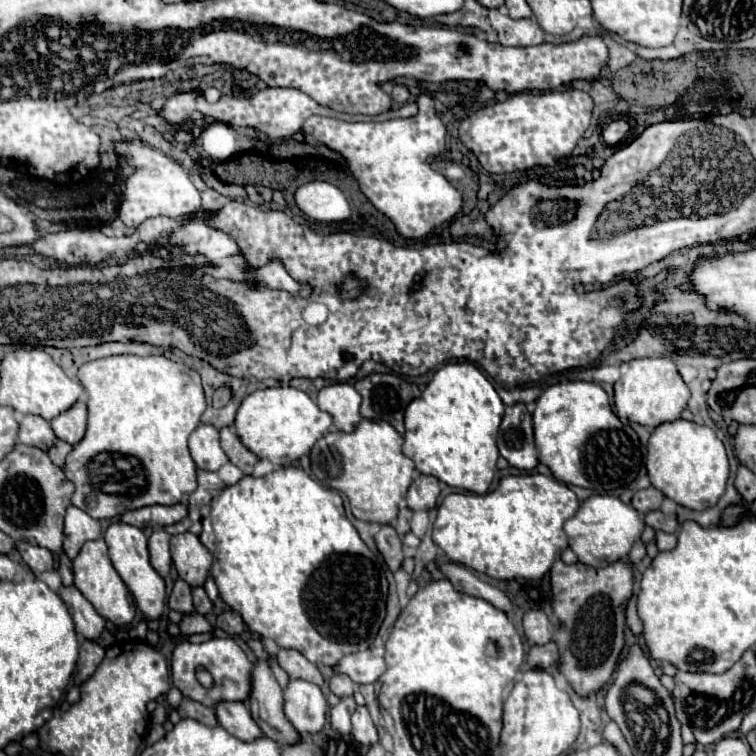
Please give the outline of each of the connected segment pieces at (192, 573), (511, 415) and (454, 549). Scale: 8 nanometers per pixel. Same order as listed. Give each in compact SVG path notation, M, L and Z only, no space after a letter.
M186 531L180 535L172 535L170 539L172 561L178 569L178 575L190 585L202 585L210 573L212 555L200 543L198 535Z
M516 403L506 411L498 433L500 455L512 467L530 471L538 465L538 451L532 435L532 415L524 403Z
M540 473L508 475L500 479L498 487L492 493L446 495L438 507L432 539L448 555L450 561L472 567L474 571L486 573L494 579L518 579L518 577L540 579L548 573L552 563L560 559L560 553L568 547L568 537L562 525L578 511L578 505L580 501L570 491L570 487L562 481L556 481L554 477L546 477Z

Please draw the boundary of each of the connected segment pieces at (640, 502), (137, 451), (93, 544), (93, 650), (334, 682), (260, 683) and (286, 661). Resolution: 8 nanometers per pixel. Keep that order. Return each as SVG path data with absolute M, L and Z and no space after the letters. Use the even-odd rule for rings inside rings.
M648 487L648 489L642 489L642 491L636 491L634 497L632 497L632 507L640 513L648 513L648 511L656 511L660 509L664 501L664 493L654 489L654 487Z
M122 354L114 355L114 357L104 357L104 359L94 359L94 361L88 361L84 363L80 369L78 369L78 379L82 383L82 387L86 389L88 393L88 427L86 427L86 435L82 437L80 443L76 443L72 447L72 451L68 453L66 457L66 465L64 465L64 473L68 475L68 479L72 479L72 483L76 485L76 491L72 495L72 505L80 507L82 511L86 511L90 517L94 519L112 519L112 517L118 517L126 511L132 511L132 509L140 509L140 507L146 507L146 505L174 505L174 503L180 503L186 499L188 493L192 493L196 489L196 465L192 463L192 457L190 457L190 451L188 451L188 435L200 425L200 417L204 413L204 407L206 407L206 399L204 399L204 391L202 391L202 383L200 383L200 375L186 367L184 363L176 363L164 355L148 355L148 357L138 357L138 355ZM100 453L120 453L120 455L130 455L134 457L136 461L132 461L132 467L118 467L114 461L104 461L100 459L98 455Z
M104 539L86 541L72 563L74 563L74 585L82 591L84 597L88 597L88 601L94 605L94 609L104 619L112 621L114 625L126 625L134 619L136 605L132 601L132 595L130 595L128 587L124 585L124 581L120 579L120 575L112 567L112 561L108 557L108 547L106 547Z
M86 640L79 649L78 667L74 675L74 683L82 685L100 665L105 656L105 649L93 641Z
M334 673L332 679L330 679L330 691L336 695L336 697L352 697L352 687L354 687L354 681L348 677L348 675L342 675L342 673Z
M258 659L252 665L252 683L246 703L250 707L254 721L264 731L264 735L272 735L272 739L280 739L280 745L296 743L300 735L292 727L292 723L284 719L282 687L276 683L270 665L264 659Z
M278 649L276 653L280 667L292 677L292 679L304 679L316 685L322 685L322 673L314 663L310 663L302 653L296 649Z

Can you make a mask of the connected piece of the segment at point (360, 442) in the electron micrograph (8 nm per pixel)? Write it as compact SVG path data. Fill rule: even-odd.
M360 419L352 433L342 435L342 431L330 431L326 437L316 441L310 451L310 461L312 467L324 467L322 481L328 487L350 499L356 519L388 525L396 519L398 503L406 495L414 473L414 463L402 453L402 443L404 437L390 423Z

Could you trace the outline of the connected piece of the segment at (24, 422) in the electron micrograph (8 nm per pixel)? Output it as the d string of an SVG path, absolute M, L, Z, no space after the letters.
M22 415L20 429L18 429L18 441L24 445L40 447L46 451L54 443L56 435L50 427L50 423L38 415Z

